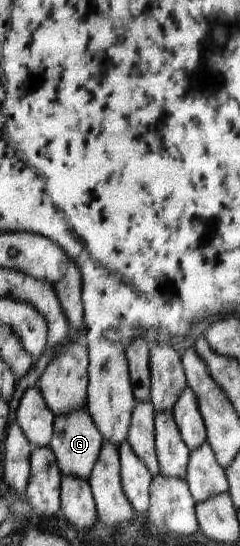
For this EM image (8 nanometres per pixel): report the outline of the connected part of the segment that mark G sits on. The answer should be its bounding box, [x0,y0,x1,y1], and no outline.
[49,406,103,482]

